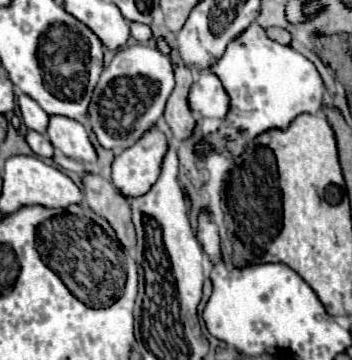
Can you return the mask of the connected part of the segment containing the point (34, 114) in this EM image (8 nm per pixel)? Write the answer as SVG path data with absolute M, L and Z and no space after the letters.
M20 95L18 99L18 105L20 105L20 111L22 111L22 117L24 117L24 123L28 129L34 129L38 133L44 133L48 129L48 115L46 111L30 97L26 95Z

